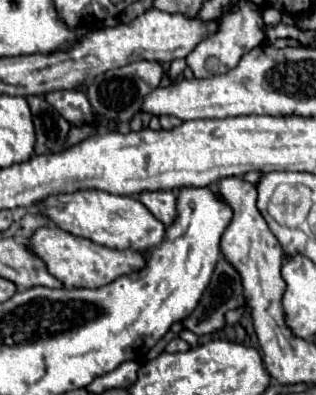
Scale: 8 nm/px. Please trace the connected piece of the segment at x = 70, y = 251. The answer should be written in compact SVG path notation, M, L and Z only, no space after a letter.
M38 227L32 237L28 239L28 249L40 257L52 277L64 283L66 289L70 287L102 287L114 281L120 275L128 275L130 271L138 271L144 267L144 257L138 251L126 249L108 249L102 245L96 245L84 237L76 237L72 233L66 233L58 227Z

